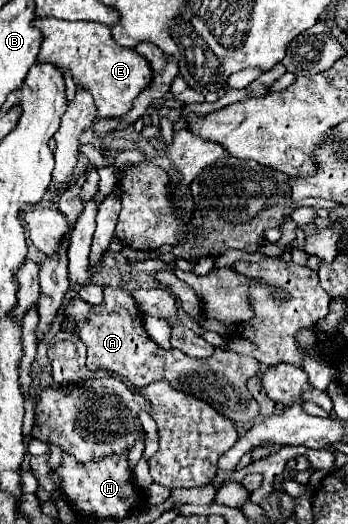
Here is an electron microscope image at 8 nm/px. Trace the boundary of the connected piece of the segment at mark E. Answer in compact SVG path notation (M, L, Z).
M37 18L37 22L33 24L43 32L43 38L45 38L41 44L37 62L51 62L57 68L69 68L73 72L75 84L91 90L95 98L97 114L101 118L121 118L125 112L131 110L133 98L137 98L137 94L141 94L141 90L149 86L149 64L133 48L119 46L111 36L109 26L99 22L69 22L69 20L57 20L57 18Z

